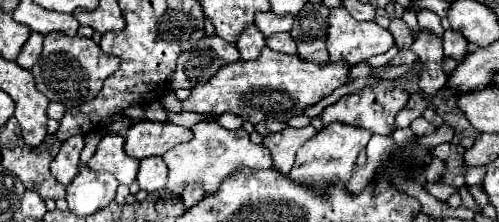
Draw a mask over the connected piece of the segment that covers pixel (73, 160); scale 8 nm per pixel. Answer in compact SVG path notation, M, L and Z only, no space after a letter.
M74 135L74 137L70 137L70 139L66 139L66 141L62 143L58 155L52 159L50 171L52 171L52 175L54 175L62 185L70 185L72 179L76 177L82 147L84 147L84 137L82 137L82 135Z

